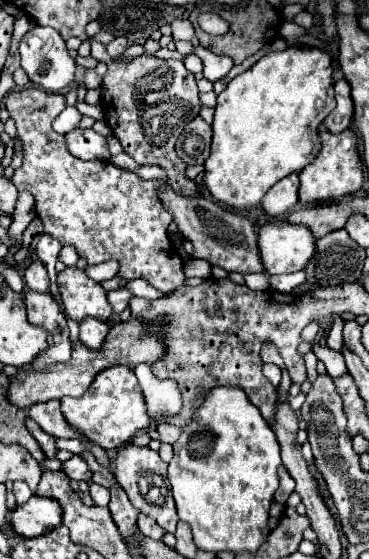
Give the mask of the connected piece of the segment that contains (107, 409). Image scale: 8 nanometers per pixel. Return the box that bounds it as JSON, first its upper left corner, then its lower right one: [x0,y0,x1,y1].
[61,365,151,449]

